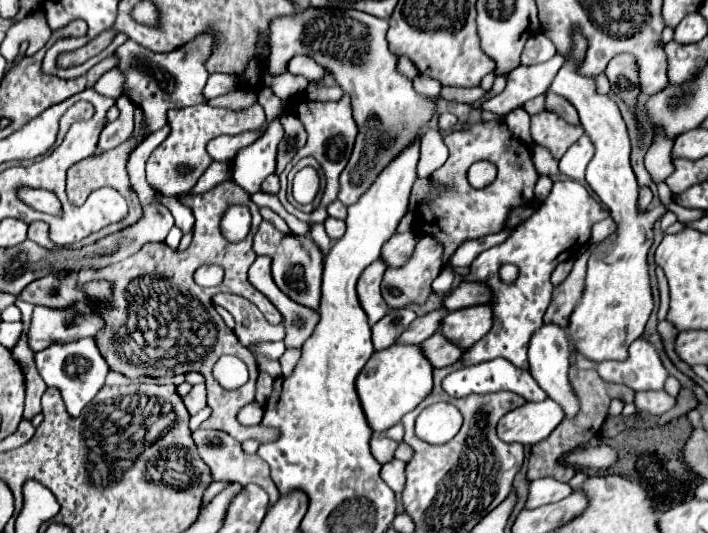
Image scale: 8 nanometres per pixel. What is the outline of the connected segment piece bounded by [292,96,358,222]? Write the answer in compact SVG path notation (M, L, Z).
M344 96L338 102L310 102L310 100L302 98L296 104L296 116L302 120L302 124L306 128L307 142L293 157L293 165L303 157L314 156L322 166L324 176L326 176L326 186L324 186L324 192L322 192L320 206L310 214L310 222L324 222L328 218L326 206L336 200L338 176L340 176L340 172L344 170L344 166L350 158L354 138L356 138L356 132L358 132L356 122L352 118L352 110L350 110L350 98Z

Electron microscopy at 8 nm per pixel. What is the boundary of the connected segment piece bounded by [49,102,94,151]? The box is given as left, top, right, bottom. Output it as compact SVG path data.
M76 102L74 106L70 106L60 119L58 138L56 138L53 147L49 151L52 151L56 146L62 143L66 132L68 132L68 128L70 128L74 122L83 120L84 118L92 118L92 114L94 114L94 106L92 106L90 102Z

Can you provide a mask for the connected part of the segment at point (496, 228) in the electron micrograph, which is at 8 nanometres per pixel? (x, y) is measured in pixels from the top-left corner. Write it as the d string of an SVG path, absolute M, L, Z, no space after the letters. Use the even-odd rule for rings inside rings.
M476 122L468 128L454 130L452 134L444 136L444 144L448 146L450 160L446 160L446 164L440 170L430 174L432 184L434 186L440 184L440 186L444 186L444 190L436 192L426 202L426 206L432 208L434 218L432 218L432 222L418 224L418 234L440 240L442 248L444 248L442 260L446 266L450 256L458 250L458 246L462 242L500 232L504 228L510 212L514 208L526 206L524 192L528 192L528 198L534 202L534 184L538 180L538 172L532 164L530 146L526 146L522 140L518 140L508 130L508 126L502 122ZM452 160L456 160L454 166L450 166ZM478 160L488 160L498 170L496 180L490 186L480 188L480 190L472 188L466 180L466 170Z

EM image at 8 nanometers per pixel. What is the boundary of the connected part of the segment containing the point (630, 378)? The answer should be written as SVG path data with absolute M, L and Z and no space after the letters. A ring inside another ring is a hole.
M638 338L628 348L628 358L622 362L600 362L596 368L598 376L610 384L624 384L634 392L640 390L662 390L668 378L658 352L654 346Z

